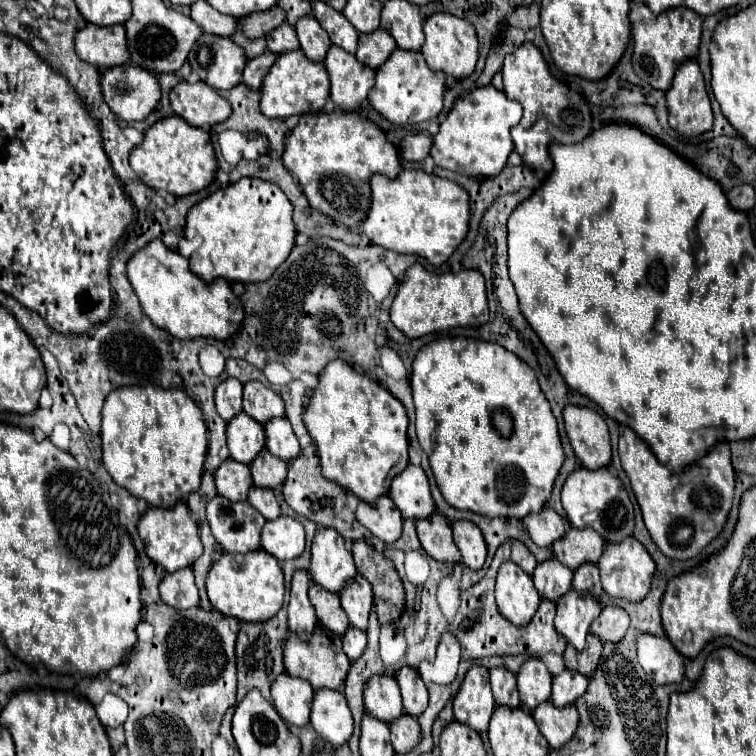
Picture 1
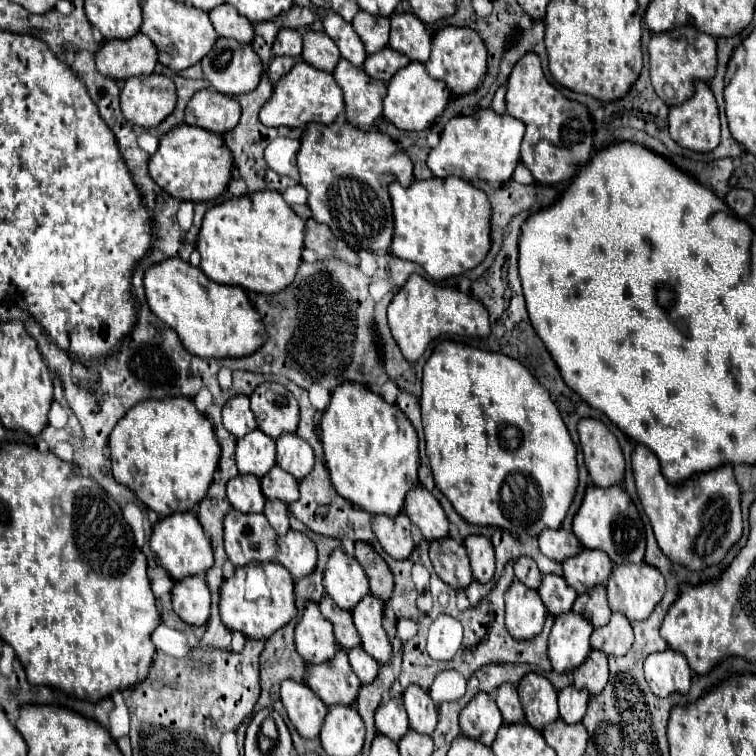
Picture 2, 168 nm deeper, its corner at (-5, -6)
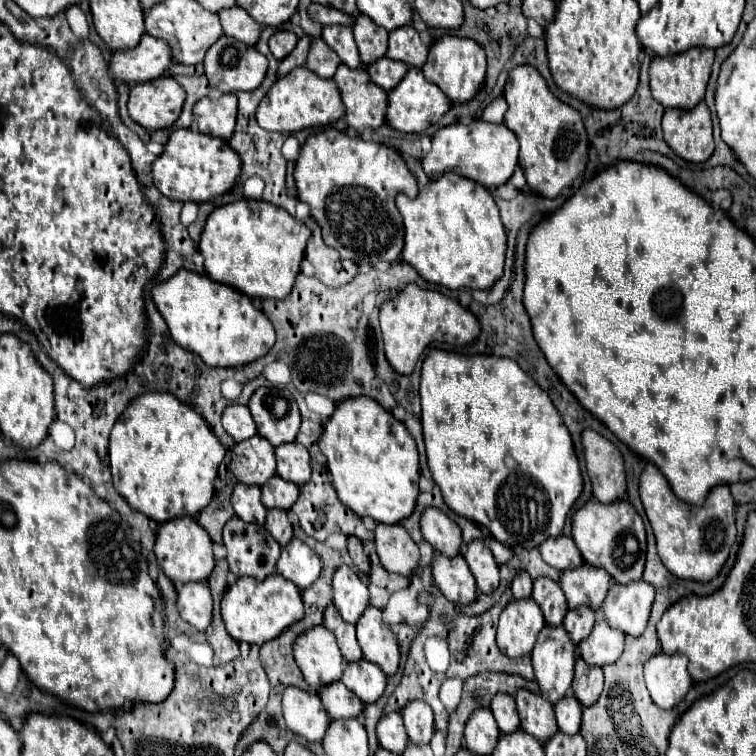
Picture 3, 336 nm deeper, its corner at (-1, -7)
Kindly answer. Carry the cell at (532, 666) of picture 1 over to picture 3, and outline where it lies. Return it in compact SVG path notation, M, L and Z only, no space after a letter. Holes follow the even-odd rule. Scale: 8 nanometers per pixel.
M521 689L515 699L517 699L517 711L521 717L523 731L533 735L541 743L545 743L551 735L557 733L553 705L547 699L525 689Z

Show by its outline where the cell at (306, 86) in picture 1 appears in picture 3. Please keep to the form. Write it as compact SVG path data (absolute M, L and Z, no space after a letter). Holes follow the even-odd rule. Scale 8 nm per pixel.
M299 67L285 77L277 79L277 83L267 91L257 107L257 123L267 131L285 131L295 133L315 125L331 125L345 115L345 105L341 101L339 89L333 79L321 79L307 67Z

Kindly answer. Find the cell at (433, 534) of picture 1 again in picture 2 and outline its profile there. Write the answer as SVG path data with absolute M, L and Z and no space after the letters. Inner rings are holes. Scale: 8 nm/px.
M447 536L429 542L429 558L439 578L449 586L457 586L457 590L461 590L469 586L469 582L473 580L467 552L463 544L457 540Z

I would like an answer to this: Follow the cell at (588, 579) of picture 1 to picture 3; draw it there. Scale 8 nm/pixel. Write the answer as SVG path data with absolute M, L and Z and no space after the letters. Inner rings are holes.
M579 607L579 611L567 611L563 629L569 633L569 639L579 645L589 633L595 623L595 613L591 613L591 607Z

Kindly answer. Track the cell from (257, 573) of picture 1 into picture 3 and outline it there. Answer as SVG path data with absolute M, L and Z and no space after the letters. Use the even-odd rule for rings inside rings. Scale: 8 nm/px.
M271 575L263 583L255 583L255 579L247 579L247 577L237 579L227 589L221 611L229 635L249 645L263 645L267 643L267 639L275 639L305 615L301 591L281 575Z

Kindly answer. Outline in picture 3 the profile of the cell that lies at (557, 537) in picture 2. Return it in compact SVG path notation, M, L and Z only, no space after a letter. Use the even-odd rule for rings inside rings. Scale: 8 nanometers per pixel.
M559 535L555 539L545 539L539 547L545 563L549 563L551 567L565 571L565 569L575 569L579 565L583 565L583 557L579 553L579 549L575 547L571 537Z

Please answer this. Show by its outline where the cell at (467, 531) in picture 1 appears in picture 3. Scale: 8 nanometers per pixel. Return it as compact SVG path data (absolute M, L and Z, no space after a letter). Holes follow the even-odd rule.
M475 539L465 547L463 557L469 563L469 569L477 581L479 591L493 593L499 585L499 565L495 563L487 543L483 543L481 539Z

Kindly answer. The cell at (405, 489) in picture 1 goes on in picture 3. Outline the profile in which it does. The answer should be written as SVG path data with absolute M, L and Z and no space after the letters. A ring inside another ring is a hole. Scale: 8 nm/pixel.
M435 507L425 509L425 513L421 515L421 531L425 541L429 541L437 553L445 557L459 555L463 545L461 529L443 511Z

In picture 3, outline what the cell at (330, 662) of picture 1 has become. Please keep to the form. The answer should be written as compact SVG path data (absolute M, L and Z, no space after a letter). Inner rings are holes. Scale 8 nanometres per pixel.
M341 681L323 687L319 691L319 697L331 719L359 717L365 707L357 695L351 695L351 691L347 691L347 687L343 687Z

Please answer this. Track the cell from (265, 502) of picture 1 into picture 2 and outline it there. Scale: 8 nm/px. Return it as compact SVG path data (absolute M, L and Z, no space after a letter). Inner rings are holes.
M267 500L263 514L277 534L285 534L289 530L289 518L287 518L287 504L285 502Z

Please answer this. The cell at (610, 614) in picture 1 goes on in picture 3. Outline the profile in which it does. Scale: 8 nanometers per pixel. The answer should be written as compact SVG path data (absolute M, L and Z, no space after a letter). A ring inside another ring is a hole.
M597 619L593 625L591 635L579 643L579 655L585 659L587 665L605 667L615 663L623 653L625 635L621 631L615 631L607 625L605 619Z

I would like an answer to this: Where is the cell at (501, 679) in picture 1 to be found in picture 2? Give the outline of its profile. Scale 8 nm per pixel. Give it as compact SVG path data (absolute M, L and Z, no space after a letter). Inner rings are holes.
M501 684L495 690L495 704L507 724L515 724L523 720L523 708L519 702L517 688L513 684Z

